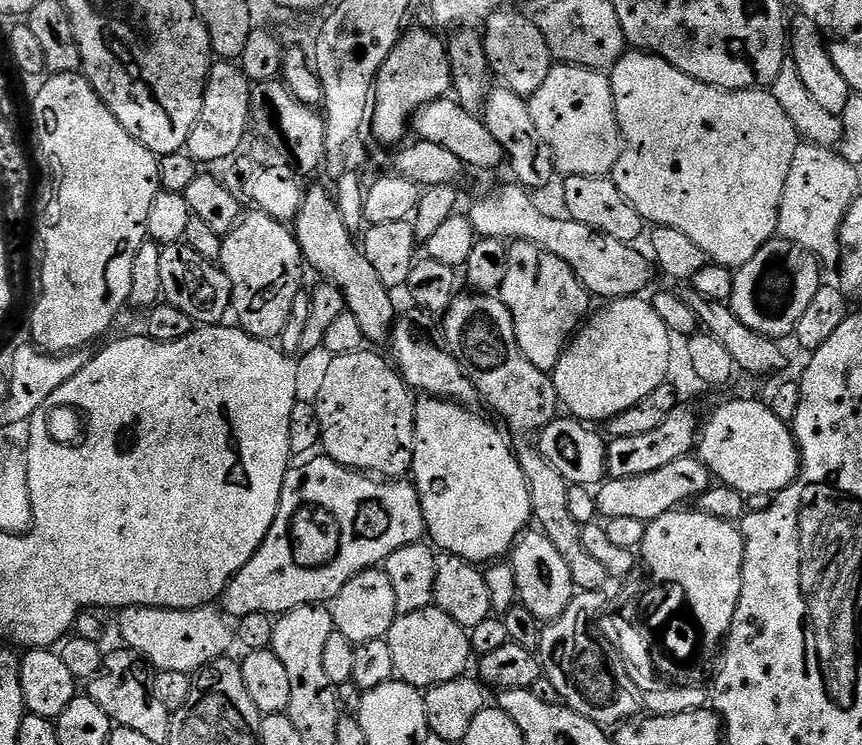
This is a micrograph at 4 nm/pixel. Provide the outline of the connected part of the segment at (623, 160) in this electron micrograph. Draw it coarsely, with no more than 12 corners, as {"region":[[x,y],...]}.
{"region":[[610,69],[610,179],[735,270],[802,143],[771,91]]}

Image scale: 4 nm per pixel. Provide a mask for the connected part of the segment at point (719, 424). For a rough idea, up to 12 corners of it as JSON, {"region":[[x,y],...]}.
{"region":[[760,400],[705,419],[698,459],[719,483],[772,496],[800,474],[793,429]]}

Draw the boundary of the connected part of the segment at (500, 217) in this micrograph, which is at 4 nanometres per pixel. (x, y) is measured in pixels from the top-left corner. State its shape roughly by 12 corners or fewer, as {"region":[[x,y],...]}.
{"region":[[509,182],[474,201],[477,237],[528,240],[601,301],[644,294],[639,247],[547,216]]}

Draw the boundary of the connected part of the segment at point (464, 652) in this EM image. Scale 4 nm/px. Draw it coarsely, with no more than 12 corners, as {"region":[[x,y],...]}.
{"region":[[435,606],[397,615],[396,676],[421,690],[461,679],[469,633]]}

